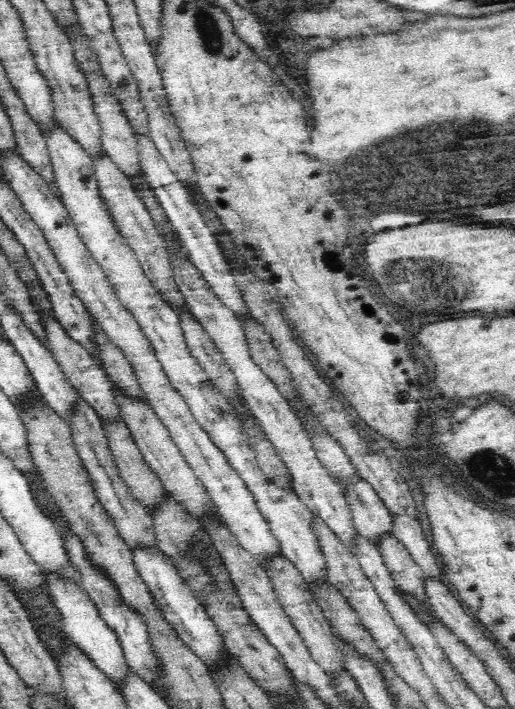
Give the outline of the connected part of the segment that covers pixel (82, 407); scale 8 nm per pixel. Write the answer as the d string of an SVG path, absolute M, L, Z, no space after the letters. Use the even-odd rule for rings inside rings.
M75 390L77 394L74 404L70 404L70 410L64 420L70 427L70 436L75 446L76 453L81 461L81 466L86 469L87 475L91 480L95 495L100 501L102 508L110 515L112 522L118 531L118 535L124 541L124 545L134 554L136 551L148 551L148 553L162 553L159 550L156 529L150 515L144 508L134 500L133 496L128 493L128 487L124 481L118 477L118 469L112 461L110 450L106 441L106 435L100 425L100 416L97 410L88 404L88 401Z

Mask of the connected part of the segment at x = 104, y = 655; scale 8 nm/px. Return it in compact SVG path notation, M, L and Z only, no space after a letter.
M47 579L47 585L50 588L50 595L52 595L52 599L54 599L58 610L62 611L66 634L80 647L80 650L84 651L84 654L93 658L93 661L108 676L111 676L116 683L116 680L124 674L124 666L126 666L126 663L124 663L125 656L120 643L118 643L118 637L102 621L96 605L90 601L88 596L78 593L74 585L62 585L62 583L56 583L52 579Z

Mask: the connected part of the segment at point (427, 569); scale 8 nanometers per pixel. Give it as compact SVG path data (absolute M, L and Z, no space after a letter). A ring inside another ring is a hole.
M395 517L393 520L393 534L407 548L413 560L424 573L425 580L442 583L442 570L436 554L432 552L430 542L424 537L420 523L408 517Z

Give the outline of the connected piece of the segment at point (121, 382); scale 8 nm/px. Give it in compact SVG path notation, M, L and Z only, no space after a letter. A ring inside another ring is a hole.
M99 327L96 329L96 337L98 337L98 343L102 347L102 363L104 363L106 373L110 375L110 379L124 393L128 393L128 395L134 397L138 395L138 397L145 398L140 391L138 382L136 382L136 376L134 376L132 368L128 365L124 356L122 356L122 352L107 340L103 330Z

